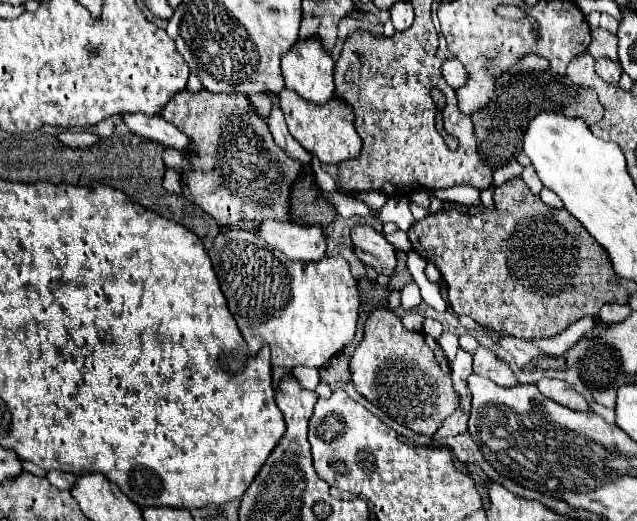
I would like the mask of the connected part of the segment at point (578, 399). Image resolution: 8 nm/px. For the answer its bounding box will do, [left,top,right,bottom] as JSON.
[539,379,589,411]

